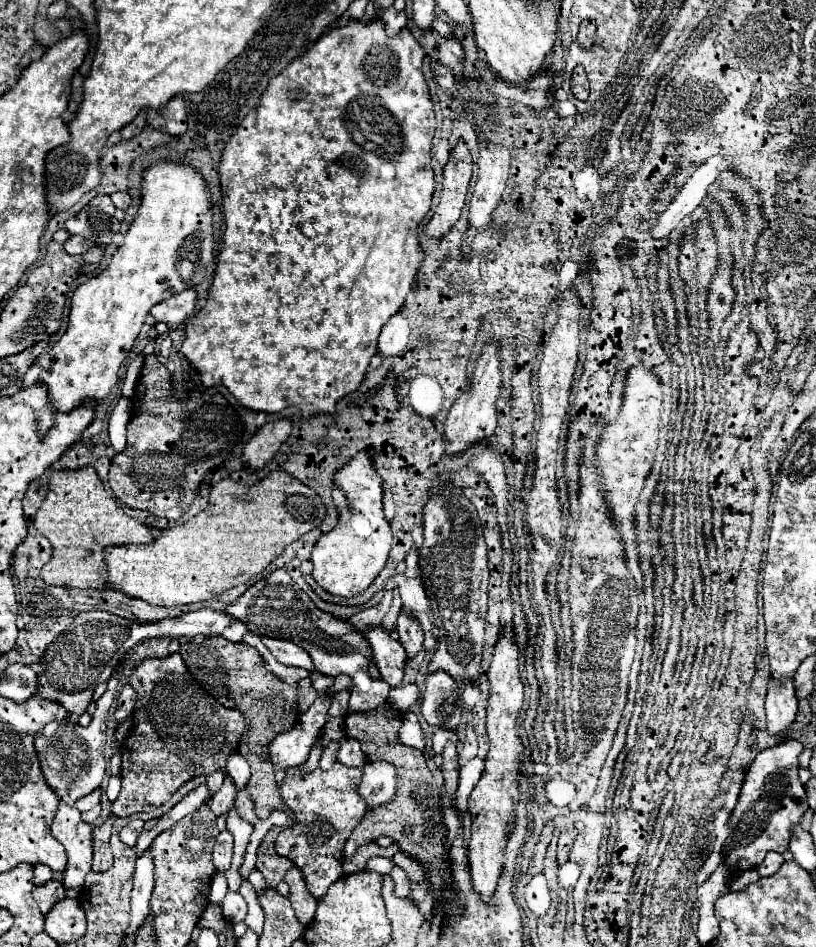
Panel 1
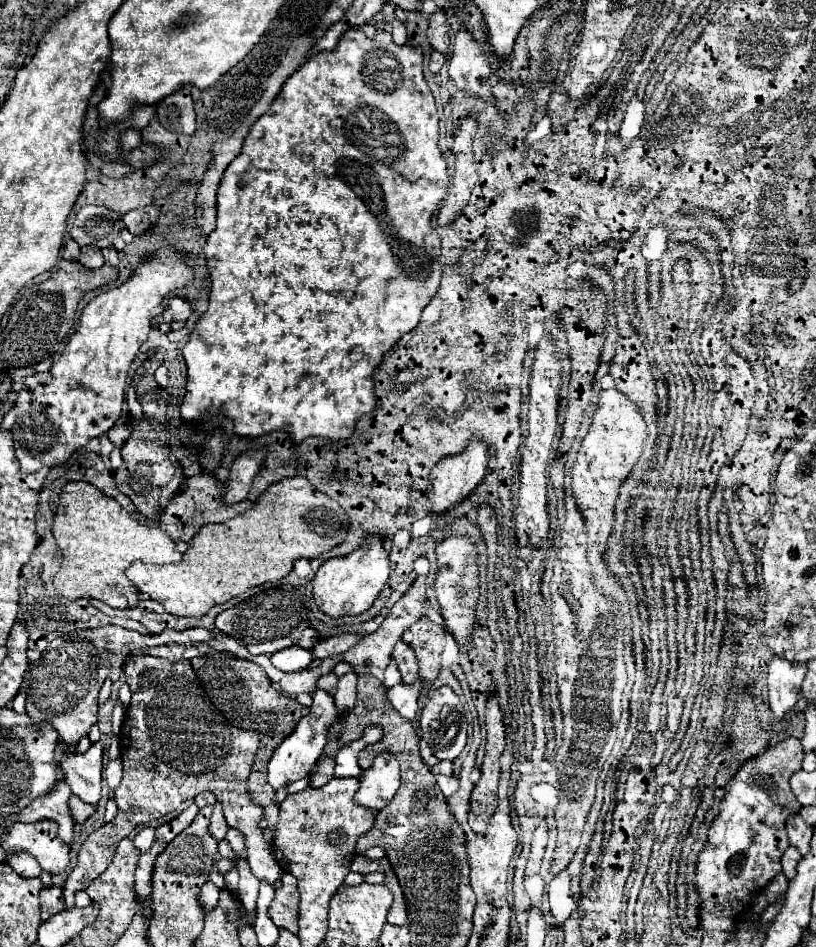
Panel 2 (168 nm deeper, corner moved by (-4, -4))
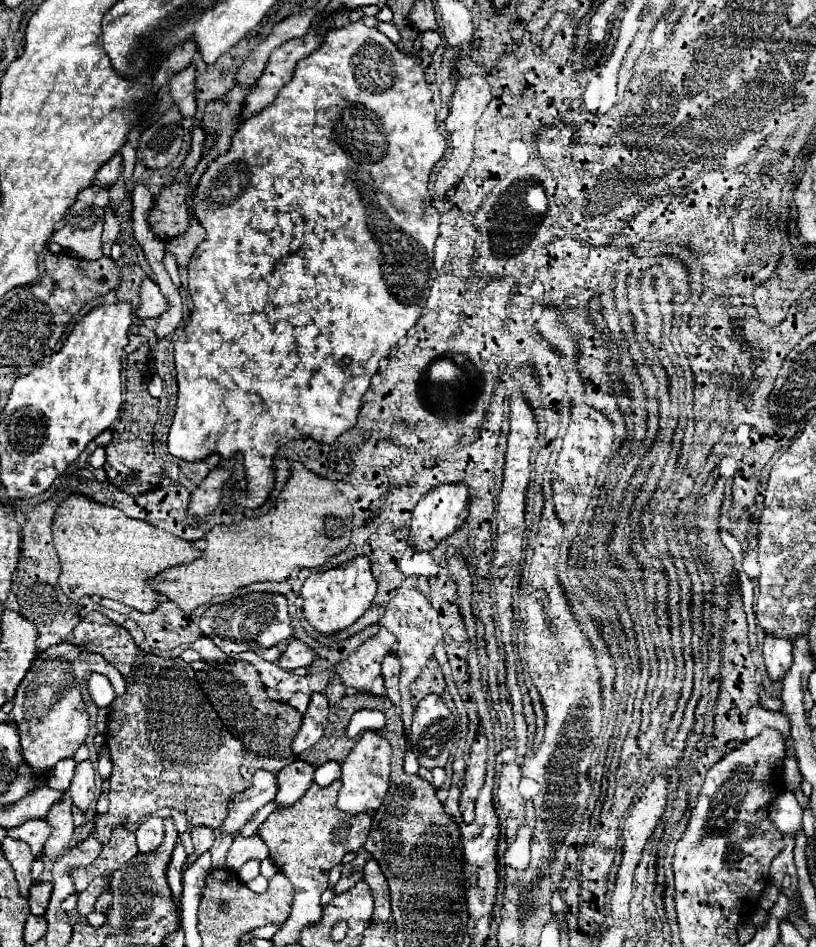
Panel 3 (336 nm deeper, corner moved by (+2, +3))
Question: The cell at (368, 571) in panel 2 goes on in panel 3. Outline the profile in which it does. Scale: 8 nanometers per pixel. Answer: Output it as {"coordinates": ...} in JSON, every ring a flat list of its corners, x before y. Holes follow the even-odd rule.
{"coordinates":[[356,557,324,573,312,573,302,585,302,609,306,621,322,635,336,635,350,627,370,607,376,595,376,579,370,571,368,557]]}

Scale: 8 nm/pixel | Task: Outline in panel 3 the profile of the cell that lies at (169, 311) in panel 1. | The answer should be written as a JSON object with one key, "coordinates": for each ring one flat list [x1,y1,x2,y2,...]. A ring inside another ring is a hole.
{"coordinates":[[144,277,140,285,140,305,136,309,138,319,148,319,148,317,160,317,168,309,168,301,164,295,160,295,160,289,150,277]]}

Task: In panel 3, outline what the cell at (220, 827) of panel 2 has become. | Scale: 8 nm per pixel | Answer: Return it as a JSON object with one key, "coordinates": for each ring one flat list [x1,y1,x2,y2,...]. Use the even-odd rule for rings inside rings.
{"coordinates":[[196,827,196,831,192,831,192,841,194,841,194,853,188,855,186,865,192,865,204,851,212,847,212,831,208,831,208,827]]}

